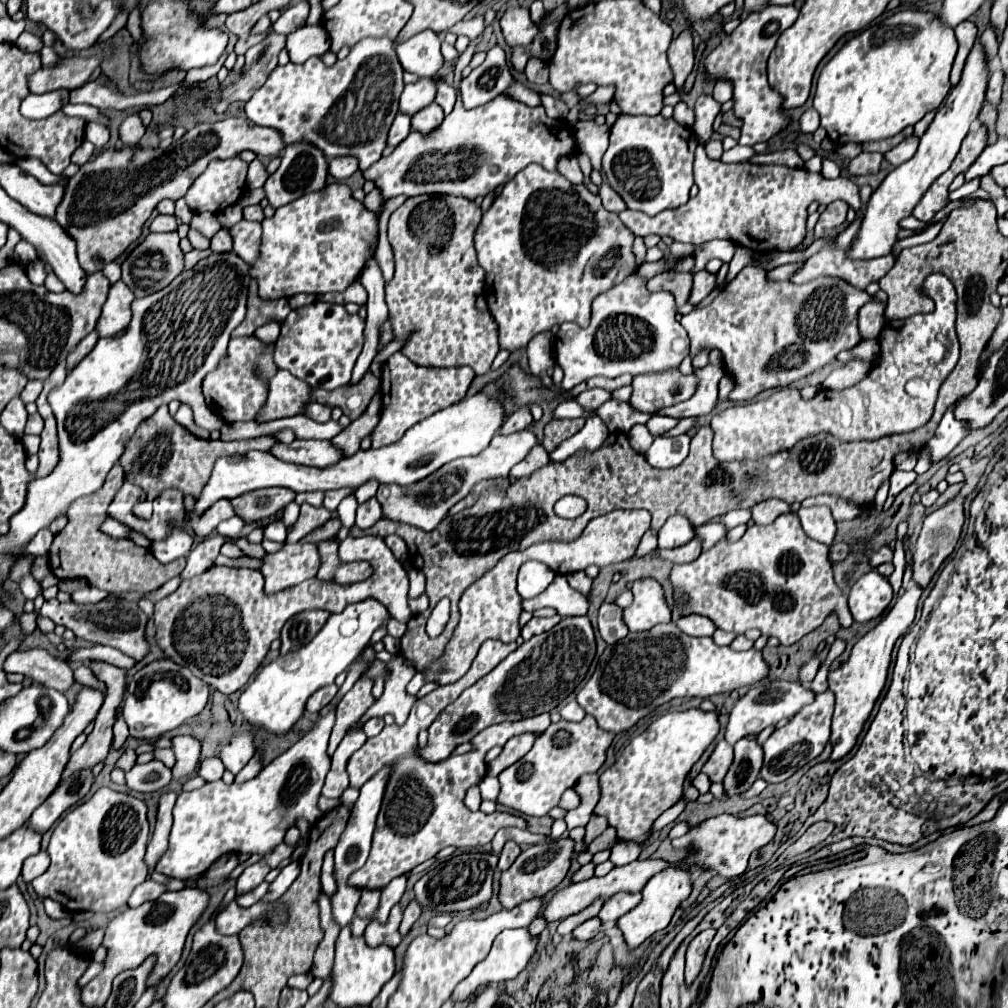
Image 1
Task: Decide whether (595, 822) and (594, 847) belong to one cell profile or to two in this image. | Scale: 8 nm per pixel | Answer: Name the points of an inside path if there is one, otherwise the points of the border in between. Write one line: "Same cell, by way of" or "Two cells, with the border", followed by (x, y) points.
Two cells, with the border (592, 840), (600, 836), (608, 827)

